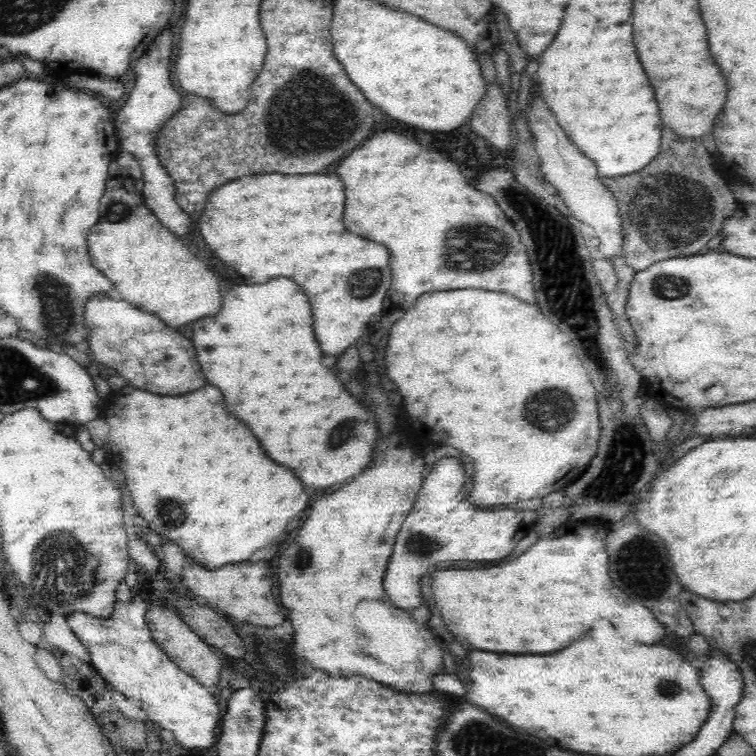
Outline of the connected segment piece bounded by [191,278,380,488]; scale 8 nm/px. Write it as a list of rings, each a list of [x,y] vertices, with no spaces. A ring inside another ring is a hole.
[[[276,278],[266,284],[242,284],[232,288],[216,316],[196,322],[191,340],[198,348],[198,362],[208,382],[224,392],[228,412],[258,436],[270,458],[292,468],[304,486],[328,488],[356,476],[370,464],[370,452],[374,452],[374,440],[378,440],[380,426],[376,424],[378,418],[374,412],[366,412],[366,408],[338,384],[338,376],[334,376],[332,368],[322,364],[322,352],[312,322],[306,292],[302,292],[290,278]],[[340,426],[342,444],[334,442],[334,434]]]

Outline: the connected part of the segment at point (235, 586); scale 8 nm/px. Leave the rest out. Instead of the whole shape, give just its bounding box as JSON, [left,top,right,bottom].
[157,539,284,627]

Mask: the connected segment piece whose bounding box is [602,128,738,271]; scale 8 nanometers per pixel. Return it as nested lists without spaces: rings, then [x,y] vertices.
[[[668,128],[662,134],[662,146],[652,164],[626,176],[602,178],[620,207],[626,264],[635,271],[643,271],[664,259],[702,252],[737,208],[738,201],[726,187],[726,179],[713,165],[711,153],[701,140],[679,137]]]

